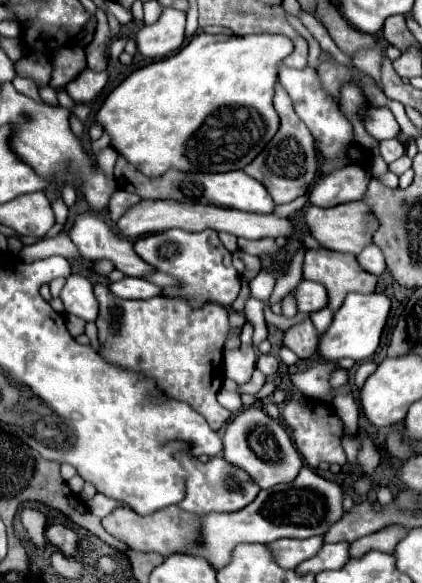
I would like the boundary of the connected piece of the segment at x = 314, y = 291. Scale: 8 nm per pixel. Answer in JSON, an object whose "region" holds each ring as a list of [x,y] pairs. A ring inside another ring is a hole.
{"region":[[[314,281],[298,283],[298,287],[294,289],[294,299],[296,299],[300,313],[318,311],[318,309],[326,307],[326,301],[328,301],[324,287],[320,283],[314,283]]]}

